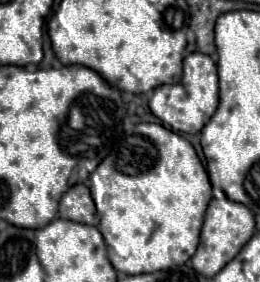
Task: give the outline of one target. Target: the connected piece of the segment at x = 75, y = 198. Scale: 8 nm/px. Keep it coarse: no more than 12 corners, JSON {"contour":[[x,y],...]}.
{"contour":[[82,183],[62,195],[62,219],[96,226],[100,220]]}

